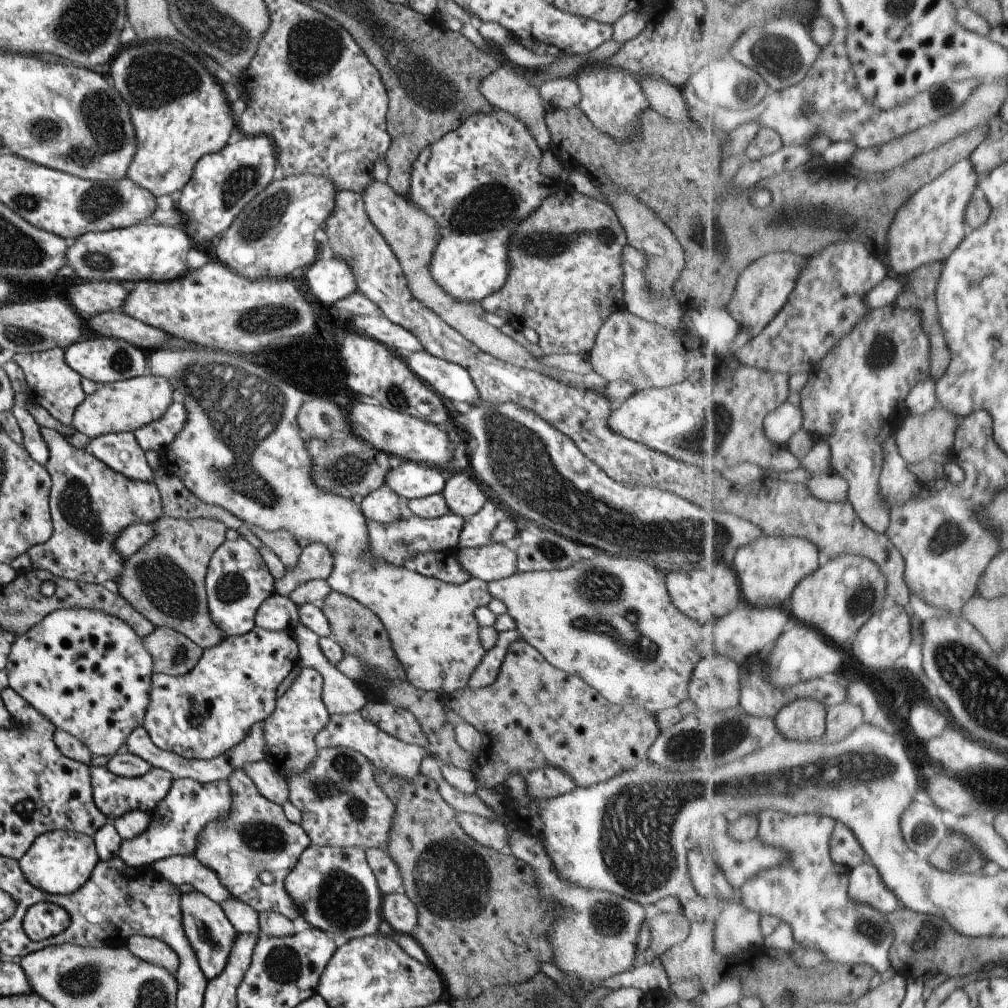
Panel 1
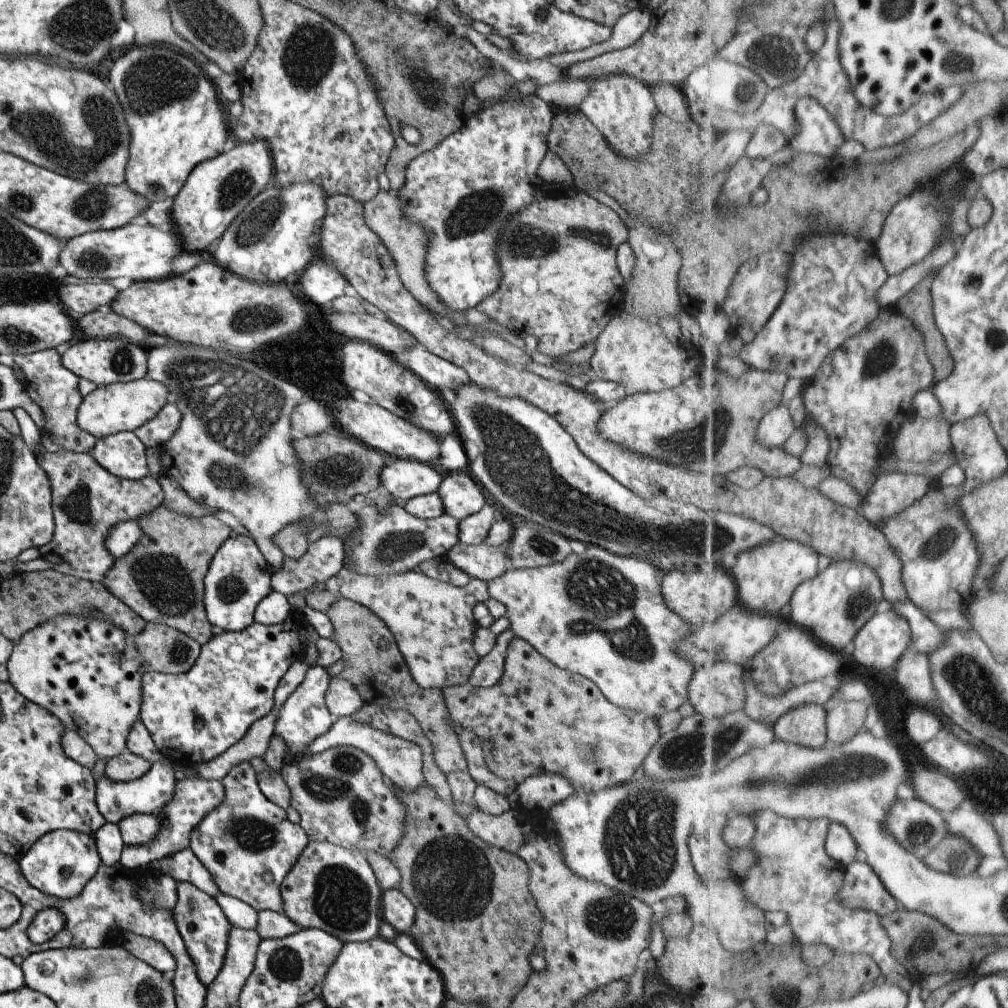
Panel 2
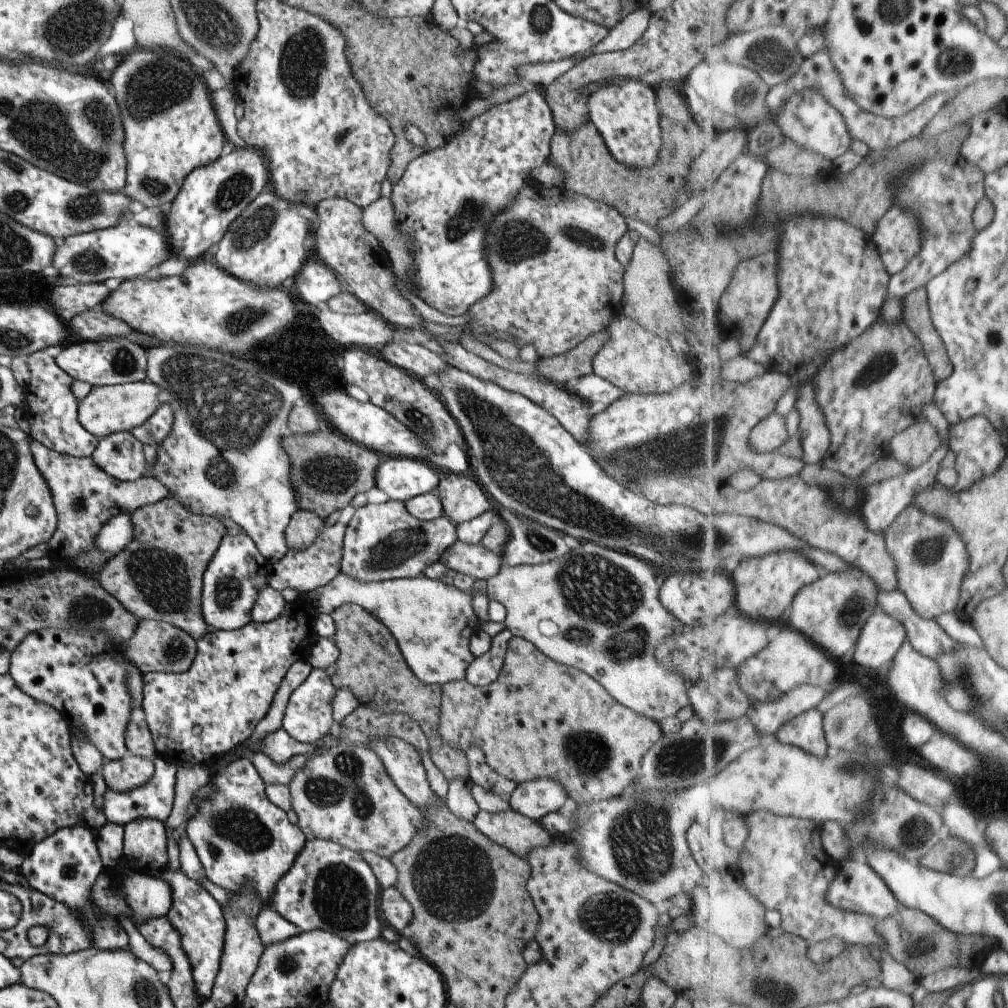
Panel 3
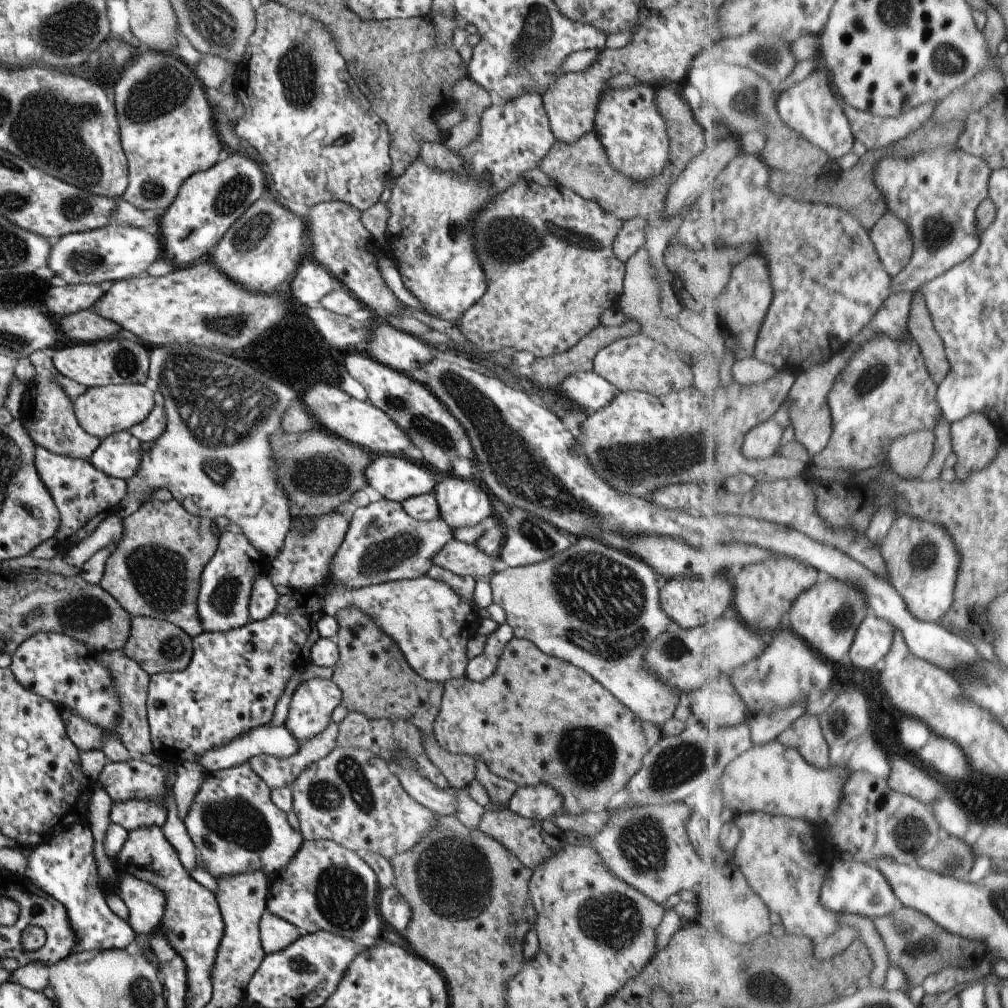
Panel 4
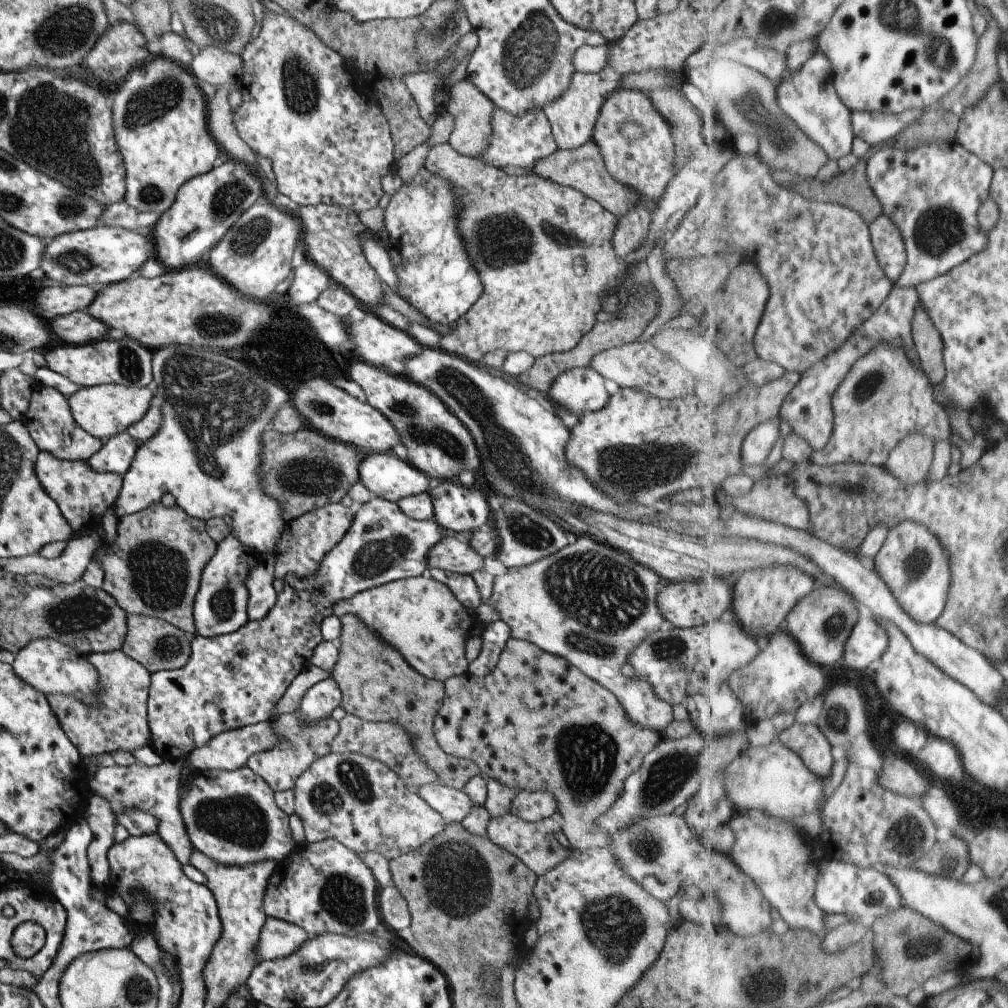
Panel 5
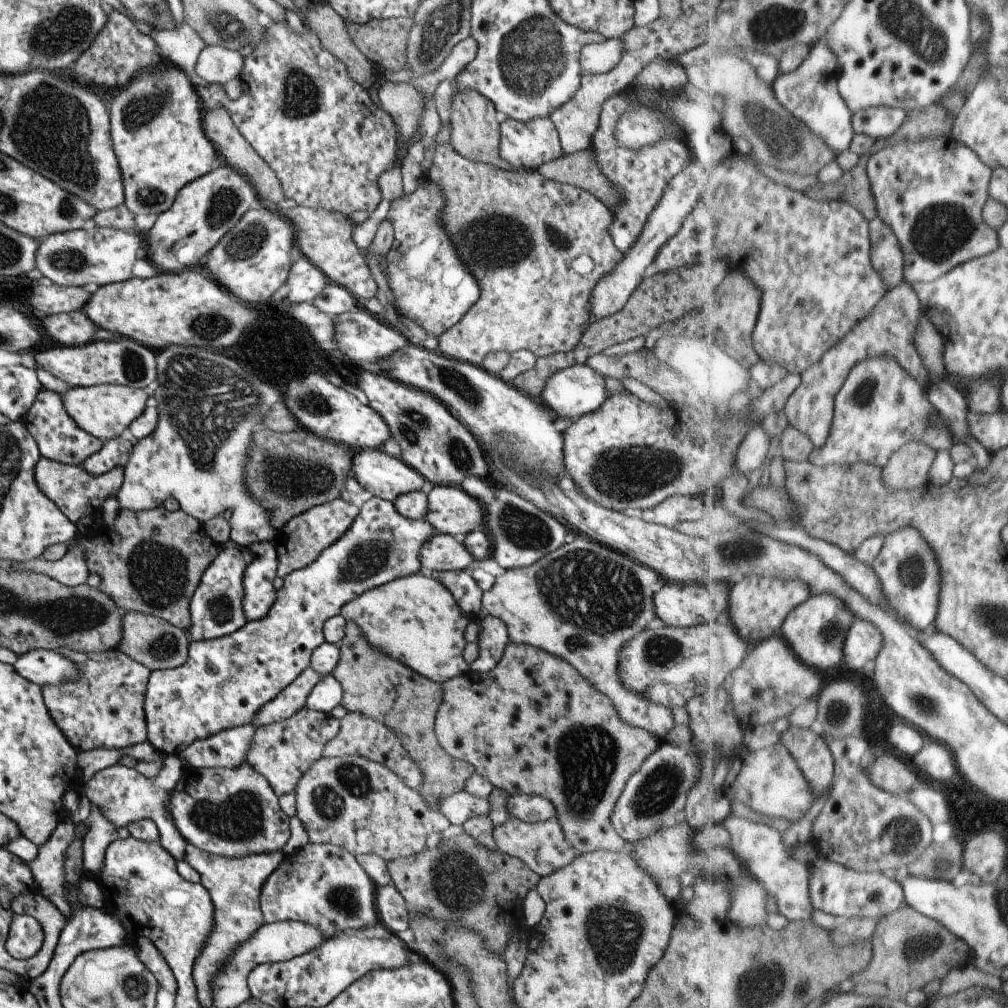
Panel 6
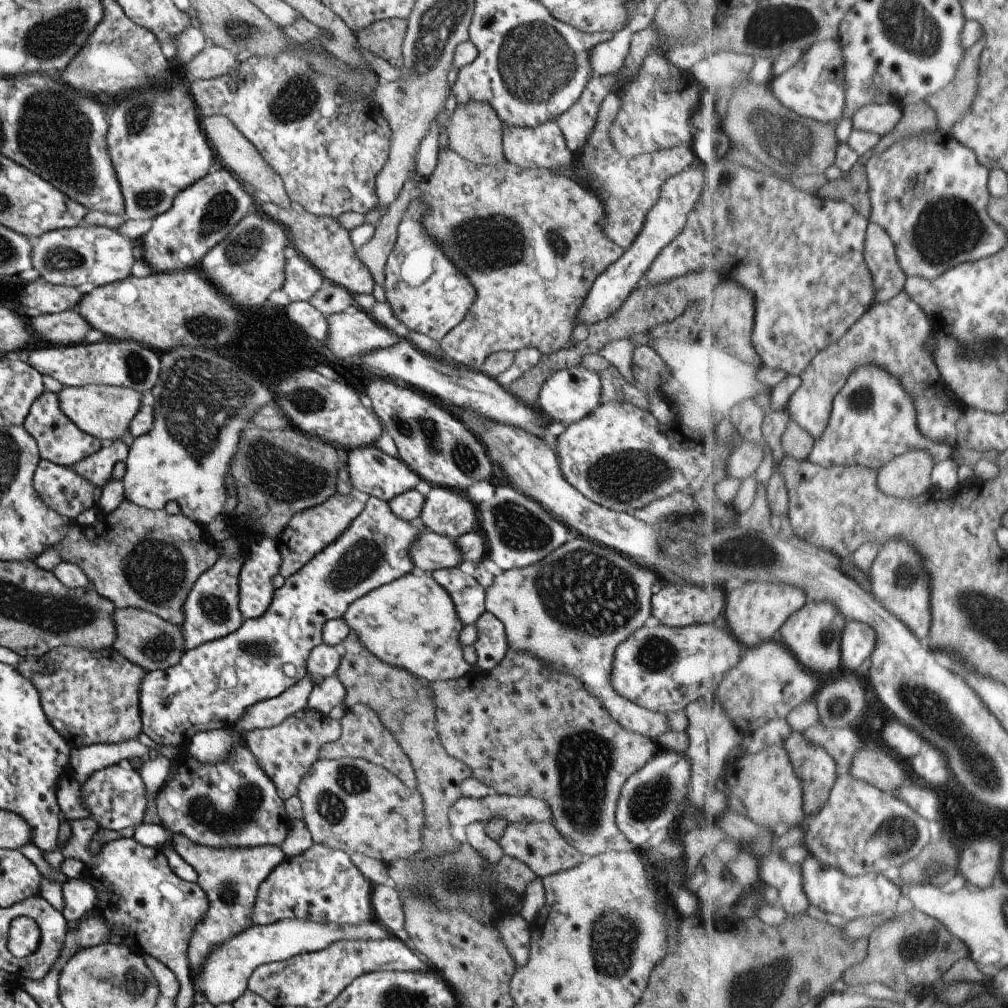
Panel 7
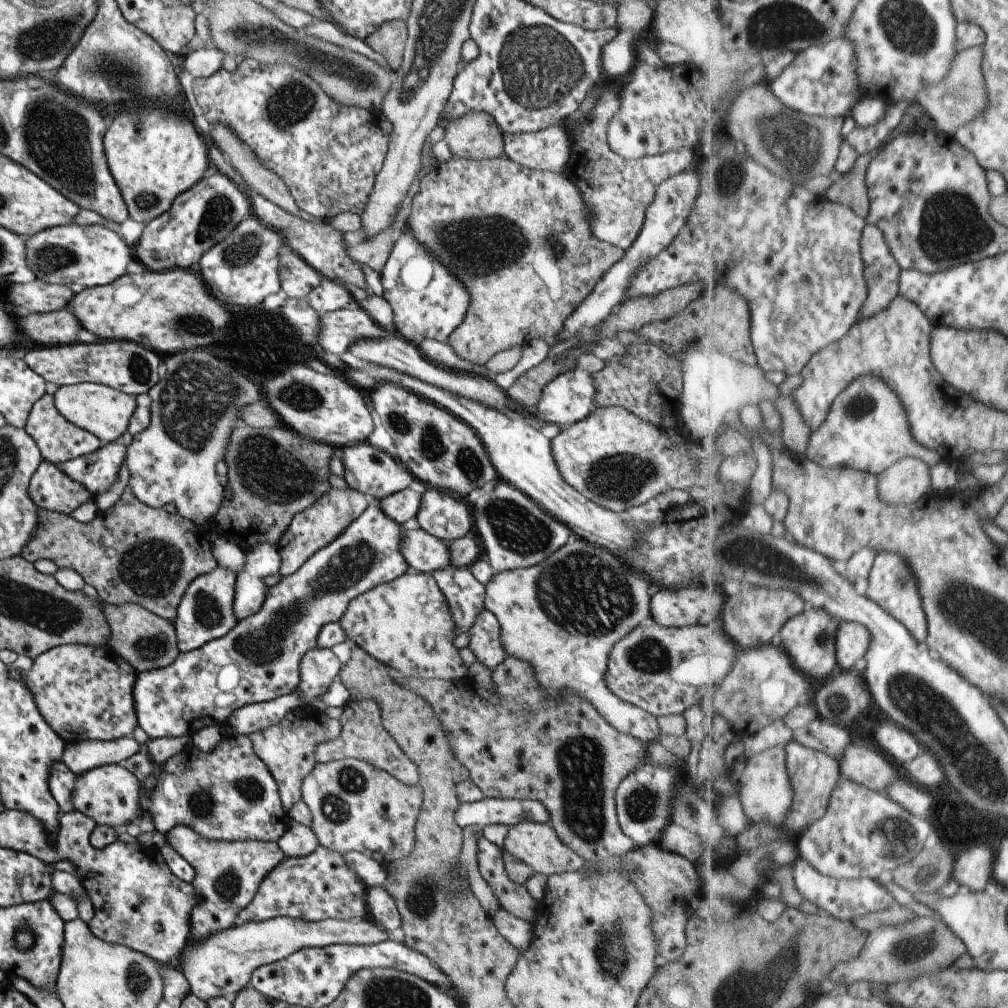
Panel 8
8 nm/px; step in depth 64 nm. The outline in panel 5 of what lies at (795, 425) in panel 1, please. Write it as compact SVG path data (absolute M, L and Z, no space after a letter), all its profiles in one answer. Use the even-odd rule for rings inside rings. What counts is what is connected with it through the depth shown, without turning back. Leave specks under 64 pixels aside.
M767 420L765 423L758 425L753 433L745 438L742 445L742 454L746 465L763 465L765 464L771 450L775 448L779 440L779 426L775 420Z

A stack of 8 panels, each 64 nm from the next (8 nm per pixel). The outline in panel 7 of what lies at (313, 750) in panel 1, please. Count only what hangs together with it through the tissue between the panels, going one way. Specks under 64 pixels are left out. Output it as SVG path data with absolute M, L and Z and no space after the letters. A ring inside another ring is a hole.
M334 675L329 676L312 687L306 708L328 715L334 707L342 705L344 694L343 686L339 680Z

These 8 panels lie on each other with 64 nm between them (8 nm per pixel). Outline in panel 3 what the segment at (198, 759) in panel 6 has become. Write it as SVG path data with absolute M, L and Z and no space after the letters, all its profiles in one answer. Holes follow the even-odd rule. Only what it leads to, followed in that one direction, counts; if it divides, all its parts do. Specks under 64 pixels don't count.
M281 728L267 734L260 745L260 752L265 754L271 762L283 765L292 755L311 755L316 752L315 743L297 743L293 741Z

